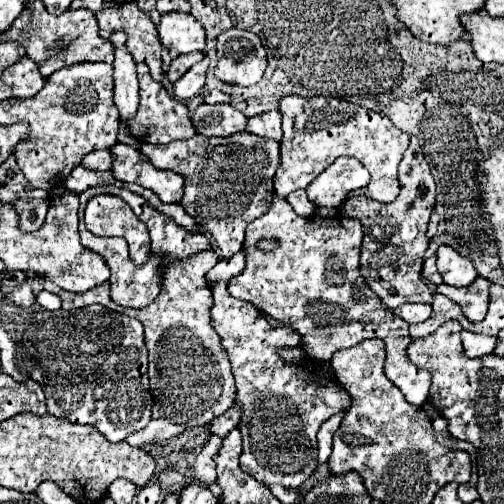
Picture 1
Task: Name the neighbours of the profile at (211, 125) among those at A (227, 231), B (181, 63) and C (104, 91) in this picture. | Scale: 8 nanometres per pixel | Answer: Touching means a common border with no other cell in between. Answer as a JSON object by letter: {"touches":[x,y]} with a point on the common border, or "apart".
{"A":{"touches":[220,136]},"B":"apart","C":"apart"}

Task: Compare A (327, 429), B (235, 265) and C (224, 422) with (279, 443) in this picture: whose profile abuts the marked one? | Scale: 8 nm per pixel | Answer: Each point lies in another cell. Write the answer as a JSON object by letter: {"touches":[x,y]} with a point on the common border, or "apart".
{"A":{"touches":[319,429]},"B":{"touches":[219,280]},"C":{"touches":[241,413]}}

